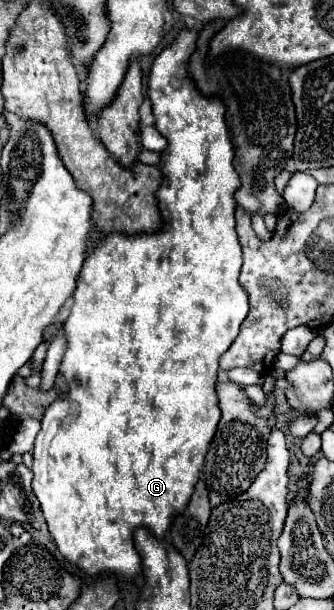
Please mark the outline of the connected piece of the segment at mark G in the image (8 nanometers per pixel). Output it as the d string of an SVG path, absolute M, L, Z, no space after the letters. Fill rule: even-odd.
M184 28L176 36L176 40L164 48L152 62L150 68L150 82L148 82L148 98L152 102L154 112L154 126L156 130L168 140L168 146L162 150L162 174L164 186L156 192L156 200L162 214L162 228L156 234L140 234L140 238L124 238L124 234L112 234L112 238L100 238L96 248L86 256L84 266L78 274L78 286L74 290L74 304L70 308L70 316L62 322L62 330L66 336L66 352L60 362L60 374L68 384L68 392L64 398L56 398L44 412L42 430L34 442L34 480L32 488L42 506L44 518L48 522L50 534L60 550L60 554L82 572L94 576L98 572L114 572L122 576L136 576L140 574L140 556L134 548L132 534L136 528L146 526L154 536L164 536L170 528L172 516L182 512L194 492L198 482L204 456L208 452L208 444L216 432L216 422L220 420L221 411L216 398L216 372L220 356L230 348L234 338L238 336L238 328L242 320L248 316L248 294L238 282L240 266L242 266L242 248L238 242L238 234L234 230L234 210L236 210L236 186L240 186L240 178L236 178L236 170L232 170L232 142L224 122L224 104L218 98L206 98L200 90L192 84L188 76L188 58L196 48L198 30Z

